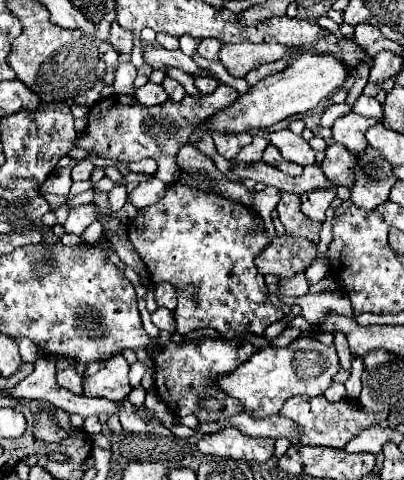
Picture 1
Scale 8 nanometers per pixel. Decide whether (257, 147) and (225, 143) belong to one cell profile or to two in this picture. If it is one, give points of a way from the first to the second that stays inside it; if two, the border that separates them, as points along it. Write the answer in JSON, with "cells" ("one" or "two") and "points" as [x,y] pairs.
{"cells":"two","points":[[233,161],[236,159],[236,156],[240,153],[240,150],[244,149],[244,146],[249,146],[253,142],[253,137]]}

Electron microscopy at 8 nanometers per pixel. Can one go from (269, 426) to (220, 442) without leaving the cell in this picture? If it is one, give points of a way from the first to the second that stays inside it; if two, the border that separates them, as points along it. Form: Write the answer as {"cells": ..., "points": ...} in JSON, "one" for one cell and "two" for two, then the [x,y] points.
{"cells":"two","points":[[207,434],[216,433],[227,427],[234,427],[238,428],[242,434],[247,434],[248,436],[276,439]]}

